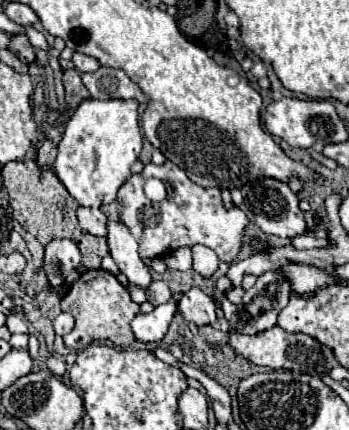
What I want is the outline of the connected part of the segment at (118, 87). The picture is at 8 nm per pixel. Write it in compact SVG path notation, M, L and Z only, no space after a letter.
M99 68L95 72L83 74L81 78L89 94L97 100L137 100L141 108L145 108L147 104L147 96L133 80L129 80L123 70Z

